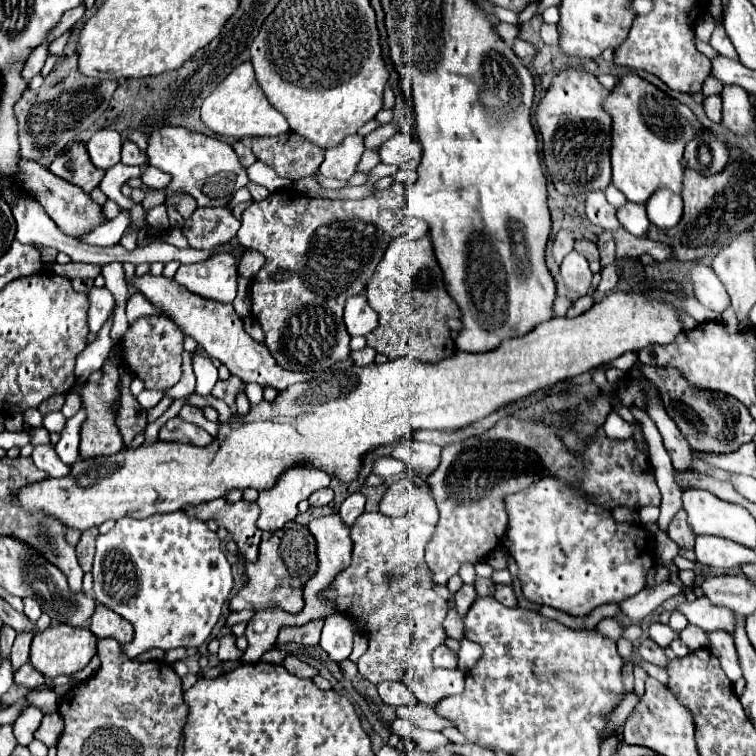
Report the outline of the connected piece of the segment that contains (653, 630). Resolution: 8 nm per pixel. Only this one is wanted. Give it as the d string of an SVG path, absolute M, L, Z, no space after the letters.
M653 622L653 624L649 626L649 630L647 630L647 636L651 636L661 648L665 648L665 646L669 646L671 640L673 640L673 630L671 630L669 626L663 626L663 624L659 624L659 622Z

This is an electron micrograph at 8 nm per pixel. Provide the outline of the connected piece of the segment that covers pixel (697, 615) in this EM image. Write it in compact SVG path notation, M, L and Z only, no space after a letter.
M697 598L693 602L683 600L677 604L677 610L689 620L689 624L695 624L705 632L727 630L731 634L731 630L735 628L735 618L731 618L731 610L715 606L707 602L707 598Z

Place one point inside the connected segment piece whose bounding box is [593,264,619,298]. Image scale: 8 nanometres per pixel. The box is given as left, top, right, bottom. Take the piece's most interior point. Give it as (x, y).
(609, 273)

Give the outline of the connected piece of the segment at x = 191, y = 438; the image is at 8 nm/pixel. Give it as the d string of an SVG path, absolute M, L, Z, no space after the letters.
M173 418L161 428L159 440L163 440L163 442L187 442L187 444L195 444L195 446L209 446L213 442L213 436L195 424Z

